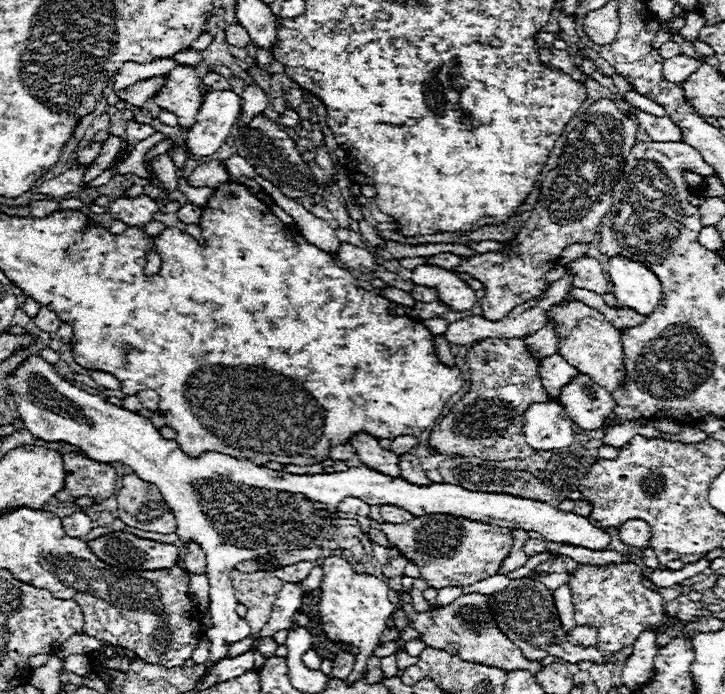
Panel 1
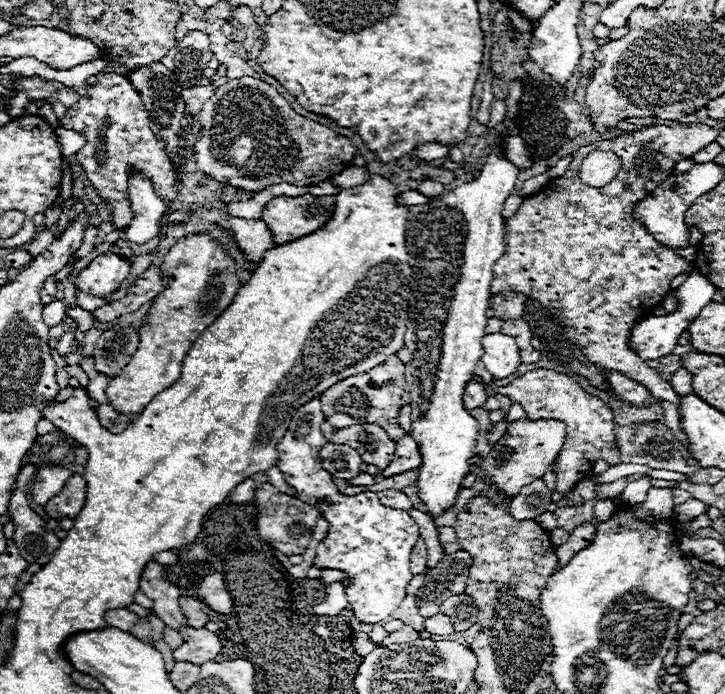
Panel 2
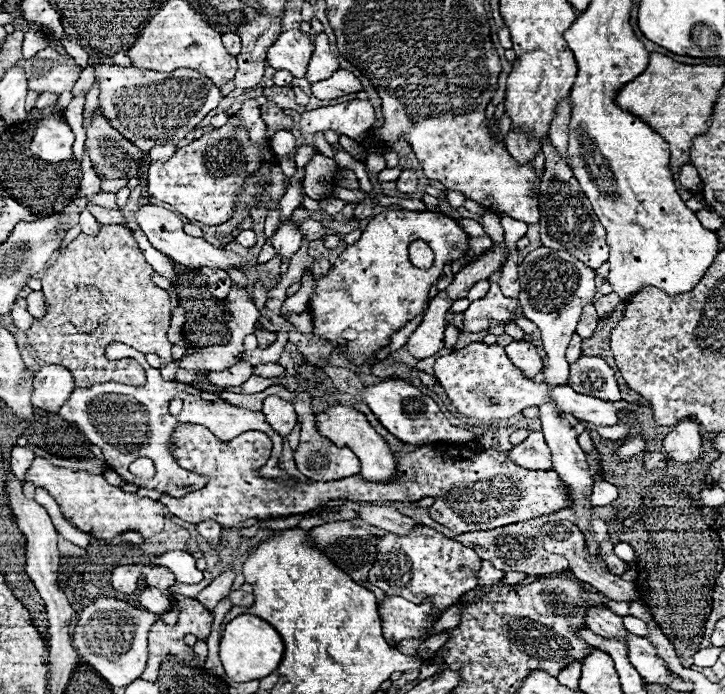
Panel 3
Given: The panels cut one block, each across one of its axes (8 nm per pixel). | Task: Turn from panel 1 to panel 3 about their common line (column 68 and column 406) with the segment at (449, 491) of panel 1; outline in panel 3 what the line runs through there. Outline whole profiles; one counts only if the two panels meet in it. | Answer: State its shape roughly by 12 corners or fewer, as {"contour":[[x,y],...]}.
{"contour":[[404,380],[360,394],[406,444],[474,440]]}

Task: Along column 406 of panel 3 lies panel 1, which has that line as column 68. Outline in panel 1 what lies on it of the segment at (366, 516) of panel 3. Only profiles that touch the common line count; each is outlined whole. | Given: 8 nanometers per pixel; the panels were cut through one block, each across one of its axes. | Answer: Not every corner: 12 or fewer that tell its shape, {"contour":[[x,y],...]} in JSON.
{"contour":[[84,512],[64,518],[64,528],[74,538],[92,530],[92,520]]}

